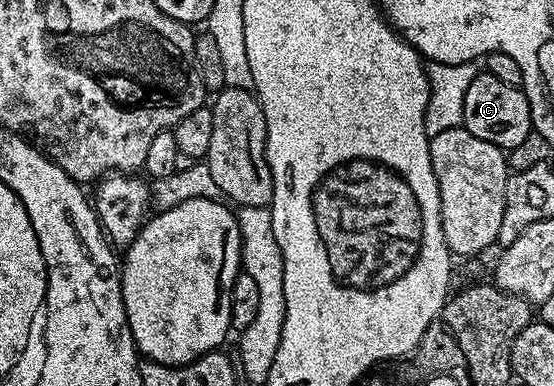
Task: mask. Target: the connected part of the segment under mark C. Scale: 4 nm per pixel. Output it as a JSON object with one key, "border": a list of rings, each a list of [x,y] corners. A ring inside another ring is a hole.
{"border":[[[479,72],[464,94],[461,125],[472,132],[472,136],[488,140],[488,144],[496,144],[504,152],[511,152],[524,145],[526,137],[531,137],[530,105],[519,87],[504,84],[504,80],[496,80],[496,76]]]}

